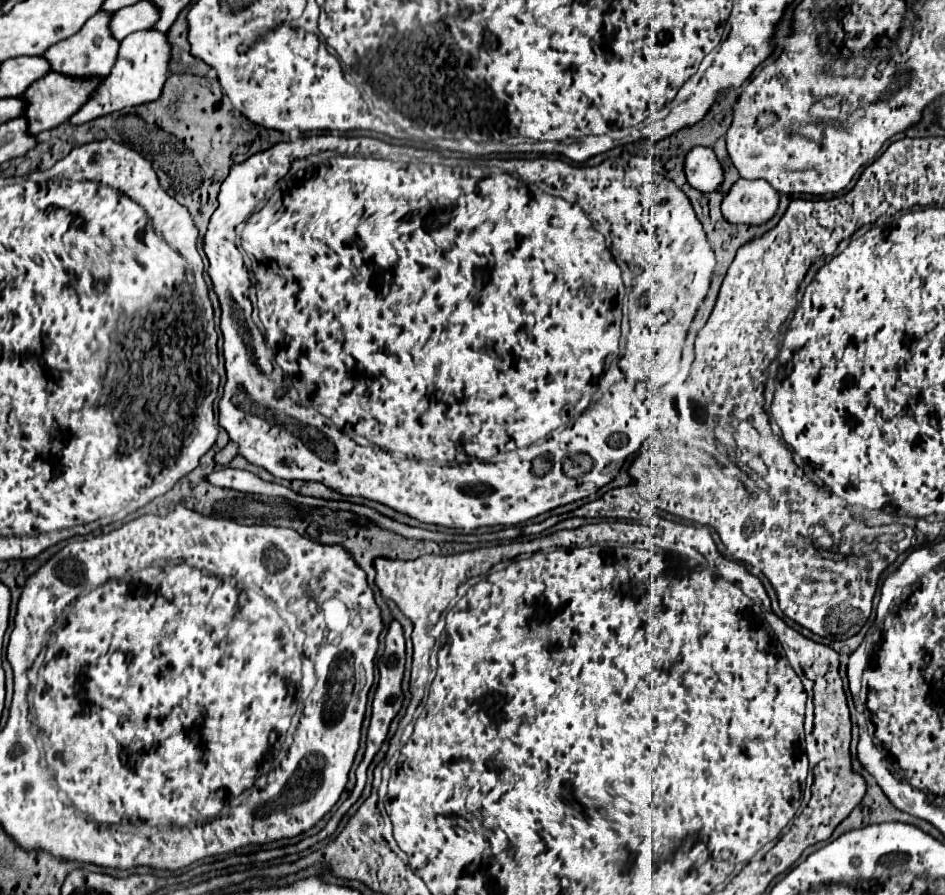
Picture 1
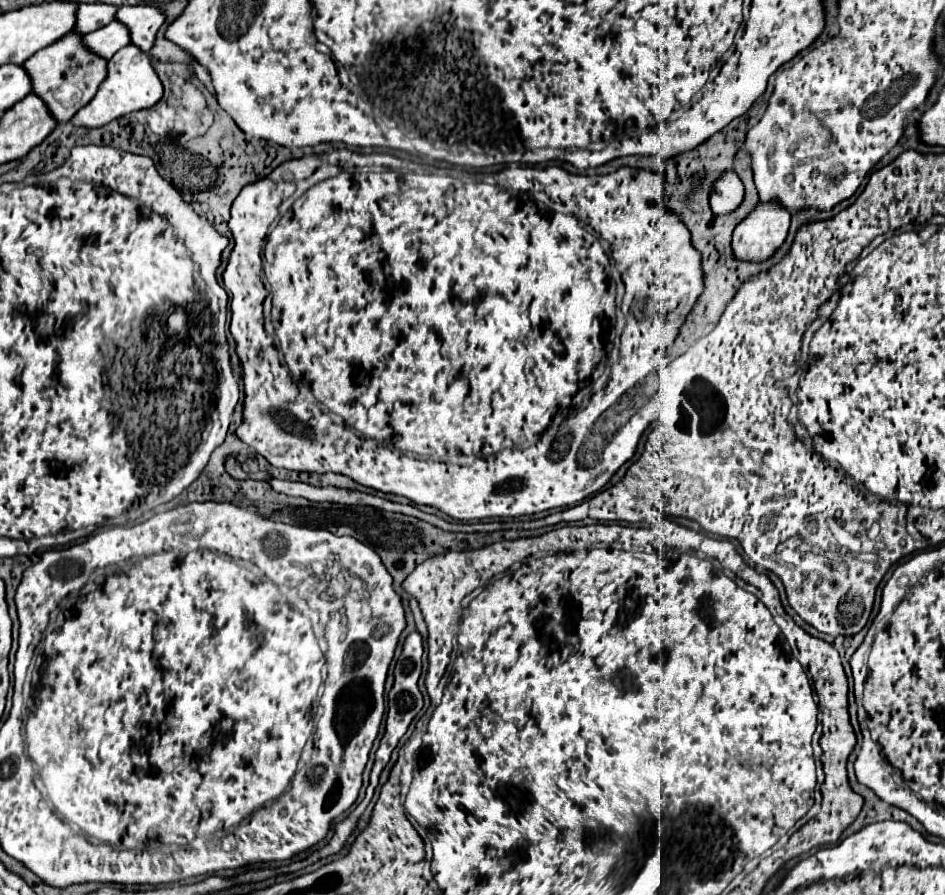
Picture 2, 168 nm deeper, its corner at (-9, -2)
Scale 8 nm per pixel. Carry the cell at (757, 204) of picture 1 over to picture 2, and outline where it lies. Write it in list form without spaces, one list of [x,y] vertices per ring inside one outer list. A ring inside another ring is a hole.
[[[776,200],[758,202],[734,228],[732,248],[738,260],[766,260],[786,240],[790,212]]]

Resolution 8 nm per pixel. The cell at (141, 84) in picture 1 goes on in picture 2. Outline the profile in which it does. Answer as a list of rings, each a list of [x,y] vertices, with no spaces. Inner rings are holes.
[[[128,44],[126,48],[122,48],[118,54],[110,58],[106,84],[102,84],[102,88],[98,88],[98,96],[94,96],[94,100],[90,100],[90,104],[86,104],[86,108],[82,108],[82,112],[78,112],[78,116],[72,118],[72,124],[84,128],[100,128],[130,112],[152,108],[156,102],[160,102],[162,94],[164,94],[164,86],[152,66],[150,56],[142,52],[138,46]]]

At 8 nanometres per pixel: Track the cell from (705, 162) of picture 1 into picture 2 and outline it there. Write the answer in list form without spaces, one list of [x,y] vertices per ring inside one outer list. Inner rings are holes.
[[[734,170],[722,172],[722,176],[714,182],[710,192],[710,208],[714,214],[732,212],[744,196],[744,186]]]

